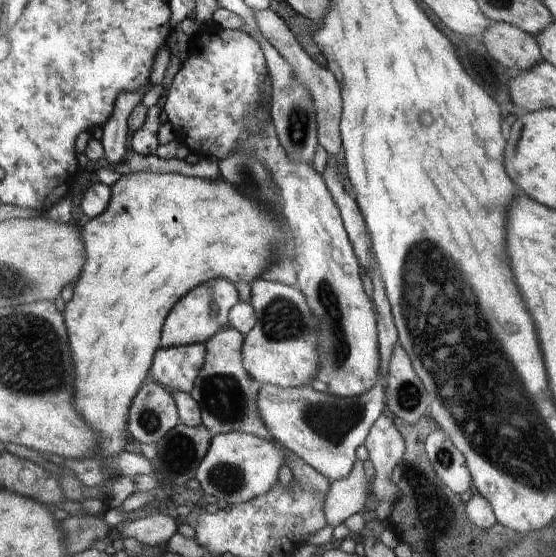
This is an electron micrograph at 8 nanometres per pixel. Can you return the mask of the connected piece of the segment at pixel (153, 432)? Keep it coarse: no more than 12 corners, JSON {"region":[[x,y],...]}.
{"region":[[151,376],[130,406],[134,440],[155,445],[180,422],[170,392]]}

